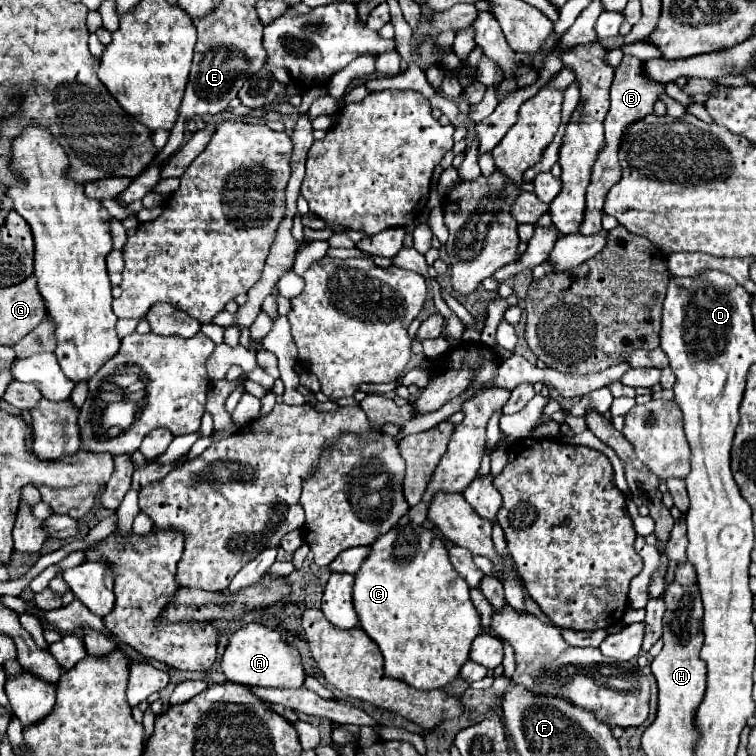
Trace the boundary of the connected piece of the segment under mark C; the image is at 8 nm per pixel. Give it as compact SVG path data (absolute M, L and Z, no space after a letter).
M407 525L393 529L371 543L365 563L355 573L353 605L361 629L377 643L385 657L385 673L421 691L439 689L453 681L459 675L461 665L469 659L473 639L481 633L481 617L471 603L469 585L453 569L443 539L427 527Z

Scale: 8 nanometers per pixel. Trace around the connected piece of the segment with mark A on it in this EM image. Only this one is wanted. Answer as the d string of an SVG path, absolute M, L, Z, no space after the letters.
M249 623L247 627L235 631L221 659L221 669L227 681L245 687L289 687L297 689L305 681L305 669L301 655L295 645L287 643L277 631L263 627L259 623Z

